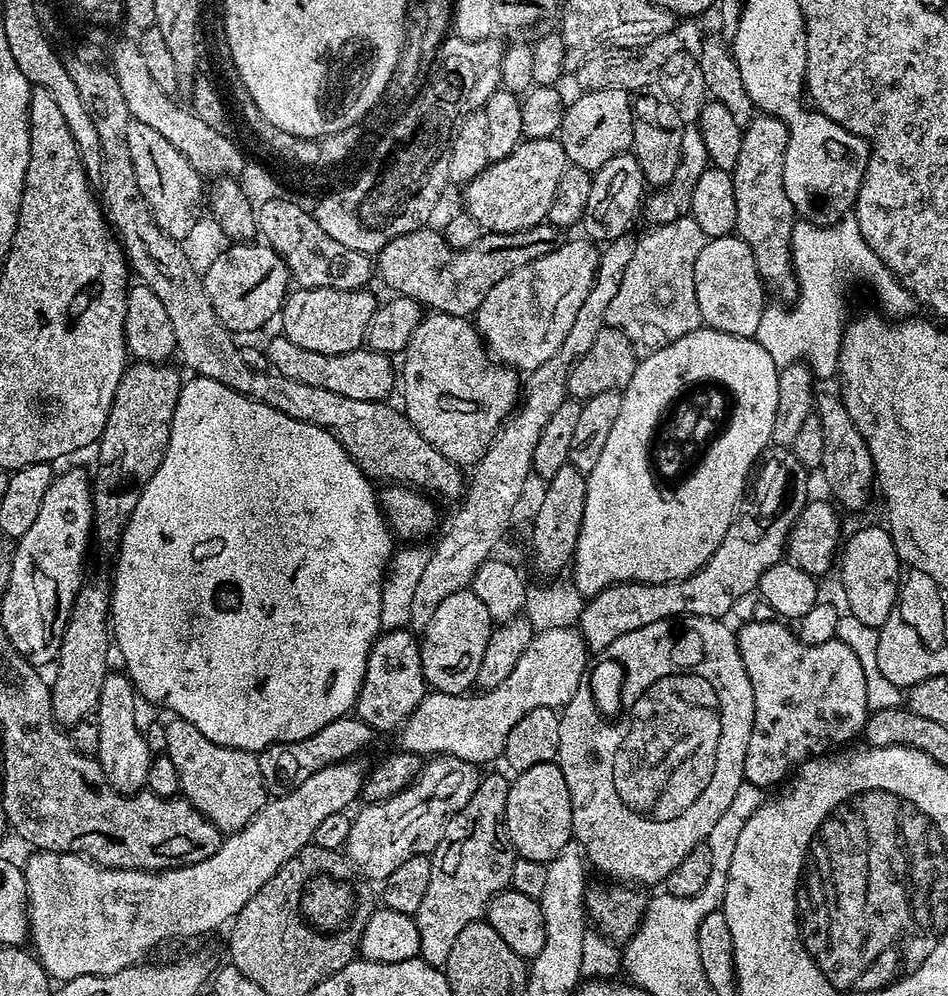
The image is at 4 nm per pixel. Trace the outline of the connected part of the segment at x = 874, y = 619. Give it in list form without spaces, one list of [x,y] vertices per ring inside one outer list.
[[[872,524],[858,529],[849,540],[847,537],[838,556],[838,572],[839,568],[847,611],[858,622],[879,630],[896,608],[900,595],[900,559],[887,527]]]

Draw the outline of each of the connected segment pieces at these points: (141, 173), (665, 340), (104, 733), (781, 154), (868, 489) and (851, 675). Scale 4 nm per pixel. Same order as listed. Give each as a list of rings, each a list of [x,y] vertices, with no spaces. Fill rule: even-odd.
[[[133,120],[126,130],[126,142],[130,146],[130,158],[134,158],[134,175],[138,178],[138,190],[142,190],[142,198],[150,206],[154,214],[154,222],[175,240],[183,241],[187,233],[193,229],[196,220],[202,216],[200,203],[206,200],[206,184],[200,172],[186,162],[184,155],[158,130],[151,126],[142,126],[142,122]]]
[[[689,214],[674,222],[657,224],[637,239],[636,249],[626,265],[626,275],[606,309],[605,325],[617,328],[640,350],[655,350],[678,342],[701,327],[698,294],[694,288],[694,262],[702,254],[706,239],[702,226]]]
[[[120,670],[109,671],[106,682],[102,682],[100,707],[94,716],[98,726],[98,750],[94,755],[111,788],[125,794],[135,794],[147,785],[150,762],[154,755],[153,749],[148,749],[148,740],[136,721],[136,700],[136,687],[127,675]]]
[[[756,114],[744,127],[742,151],[732,171],[732,181],[736,203],[735,235],[750,246],[750,254],[754,254],[754,262],[758,262],[758,274],[764,280],[765,289],[769,293],[777,292],[781,301],[792,302],[800,293],[792,261],[792,231],[798,217],[784,185],[787,145],[788,131],[782,121]]]
[[[817,395],[814,400],[814,415],[822,422],[823,449],[819,471],[824,472],[824,480],[832,491],[831,499],[841,509],[849,508],[850,511],[856,512],[859,508],[867,506],[872,492],[874,496],[874,473],[870,450],[862,434],[858,434],[858,426],[854,426],[854,418],[850,418],[850,413],[846,411],[846,406],[839,395]]]
[[[776,618],[768,619],[772,620],[752,620],[749,624],[742,625],[736,632],[736,641],[738,642],[738,650],[742,658],[742,666],[746,666],[746,674],[750,678],[750,686],[754,690],[754,726],[750,734],[750,742],[746,746],[744,778],[747,783],[765,790],[771,789],[771,784],[777,783],[776,785],[779,785],[781,782],[787,781],[793,769],[805,764],[813,756],[823,756],[837,746],[844,746],[849,742],[855,741],[852,739],[855,736],[859,737],[861,735],[863,726],[868,721],[870,715],[870,709],[866,702],[866,674],[862,674],[862,665],[858,663],[858,658],[854,655],[854,650],[850,650],[850,646],[846,646],[841,640],[835,638],[824,640],[821,644],[807,644],[806,641],[799,640],[788,629],[791,627],[787,623],[781,622]]]

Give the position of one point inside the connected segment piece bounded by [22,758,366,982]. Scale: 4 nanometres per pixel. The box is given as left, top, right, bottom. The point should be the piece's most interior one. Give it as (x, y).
(85, 920)

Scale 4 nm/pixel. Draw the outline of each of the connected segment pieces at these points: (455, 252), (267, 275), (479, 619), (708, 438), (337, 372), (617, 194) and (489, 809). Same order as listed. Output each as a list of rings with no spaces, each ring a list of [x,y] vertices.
[[[547,222],[530,230],[517,232],[485,231],[478,238],[478,242],[474,242],[474,246],[469,248],[452,248],[437,229],[435,232],[432,226],[425,226],[386,242],[386,246],[382,246],[382,250],[375,253],[374,272],[378,280],[380,276],[381,282],[386,287],[393,288],[391,290],[393,293],[409,296],[425,309],[471,317],[482,306],[486,294],[490,294],[490,290],[494,290],[494,286],[498,286],[498,282],[506,278],[506,274],[514,274],[514,270],[534,262],[542,254],[550,254],[550,250],[554,250],[561,243],[561,229]]]
[[[232,242],[216,258],[208,262],[208,269],[202,274],[206,294],[210,298],[210,306],[214,306],[214,314],[226,326],[229,332],[256,332],[263,324],[268,324],[272,319],[281,315],[286,297],[289,295],[290,277],[286,262],[263,242]]]
[[[465,590],[450,594],[450,598],[442,598],[442,606],[438,606],[434,618],[430,618],[426,630],[419,637],[425,685],[437,692],[465,695],[471,689],[468,687],[476,684],[482,666],[482,654],[486,654],[493,627],[490,610],[482,606],[481,600],[472,591]]]
[[[704,376],[704,380],[676,387],[676,396],[672,396],[672,402],[664,404],[656,424],[652,424],[652,432],[648,432],[648,444],[644,444],[644,464],[648,464],[653,486],[680,492],[704,465],[704,456],[728,436],[739,413],[740,396],[736,396],[736,388],[724,384],[724,380]]]
[[[276,334],[269,344],[266,344],[268,363],[277,376],[294,378],[298,382],[306,382],[306,386],[322,386],[326,390],[334,390],[334,394],[342,394],[342,398],[358,398],[359,400],[389,399],[392,387],[397,387],[398,372],[392,369],[391,355],[383,352],[373,352],[367,346],[361,346],[346,354],[323,356],[318,350],[302,350],[290,338]]]
[[[631,151],[610,158],[606,166],[592,173],[590,199],[586,201],[586,214],[582,221],[583,235],[593,242],[617,240],[618,237],[627,235],[631,229],[628,227],[635,222],[636,216],[638,220],[641,215],[645,196],[644,175]]]
[[[496,772],[481,775],[478,790],[470,794],[470,802],[462,810],[448,819],[438,846],[430,853],[430,886],[426,886],[426,898],[422,898],[422,906],[414,914],[420,938],[419,959],[427,964],[444,965],[450,958],[454,938],[470,922],[481,919],[489,902],[511,885],[518,853],[504,824],[509,783],[509,777]]]

